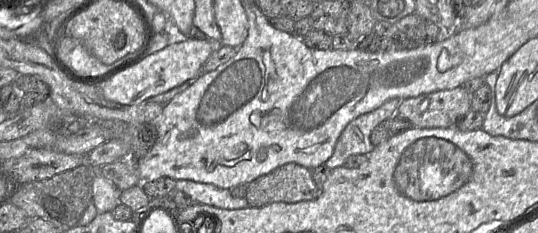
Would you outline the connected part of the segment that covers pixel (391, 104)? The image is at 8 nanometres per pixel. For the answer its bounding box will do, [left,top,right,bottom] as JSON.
[324,98,406,170]

